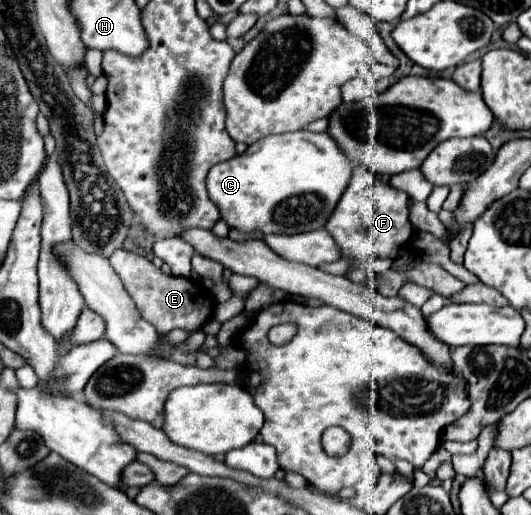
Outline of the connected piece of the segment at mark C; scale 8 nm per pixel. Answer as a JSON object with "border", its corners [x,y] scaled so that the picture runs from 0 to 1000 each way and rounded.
{"border":[[[561,252],[561,256],[501,264],[478,276],[475,283],[467,283],[460,299],[444,299],[441,307],[399,322],[388,353],[392,353],[395,388],[414,408],[414,427],[422,427],[437,447],[463,450],[463,454],[490,447],[493,454],[550,458],[550,454],[610,443],[644,373],[652,369],[659,338],[663,338],[663,315],[614,256],[591,260],[591,256]]]}

